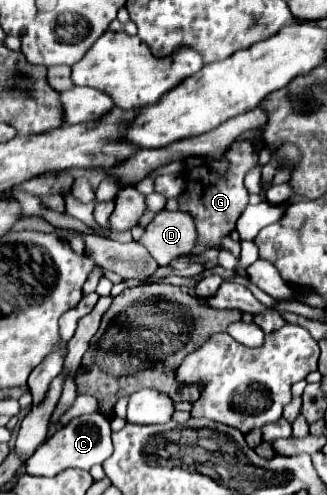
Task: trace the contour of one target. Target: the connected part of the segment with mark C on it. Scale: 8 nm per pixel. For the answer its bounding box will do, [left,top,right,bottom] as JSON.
[23,414,113,476]

